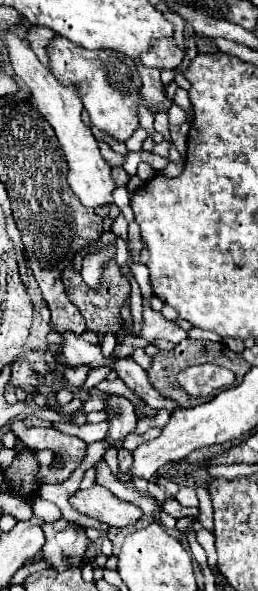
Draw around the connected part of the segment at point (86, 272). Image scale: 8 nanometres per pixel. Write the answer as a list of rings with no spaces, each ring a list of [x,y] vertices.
[[[102,248],[98,252],[86,254],[84,262],[82,262],[82,278],[90,288],[98,288],[100,286],[100,274],[102,274],[102,264],[106,260],[110,260],[116,254],[116,248]]]

